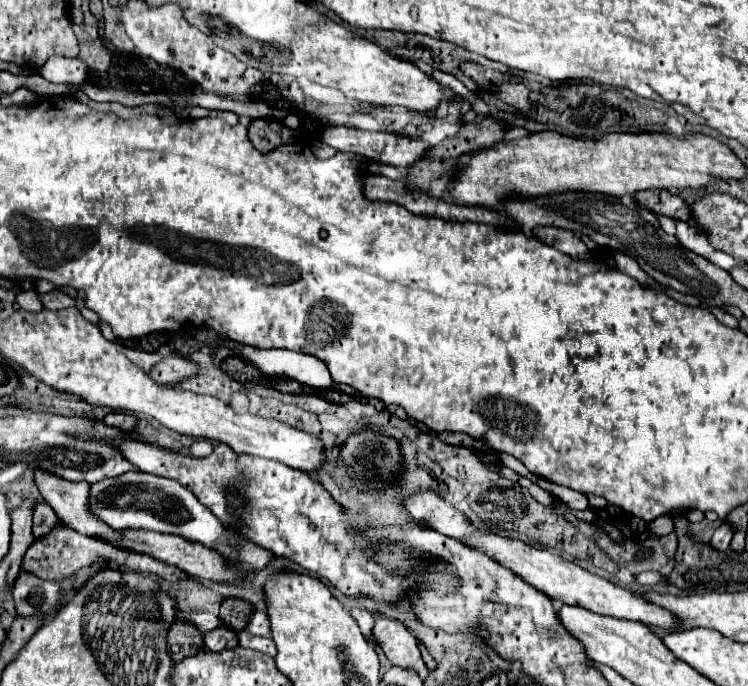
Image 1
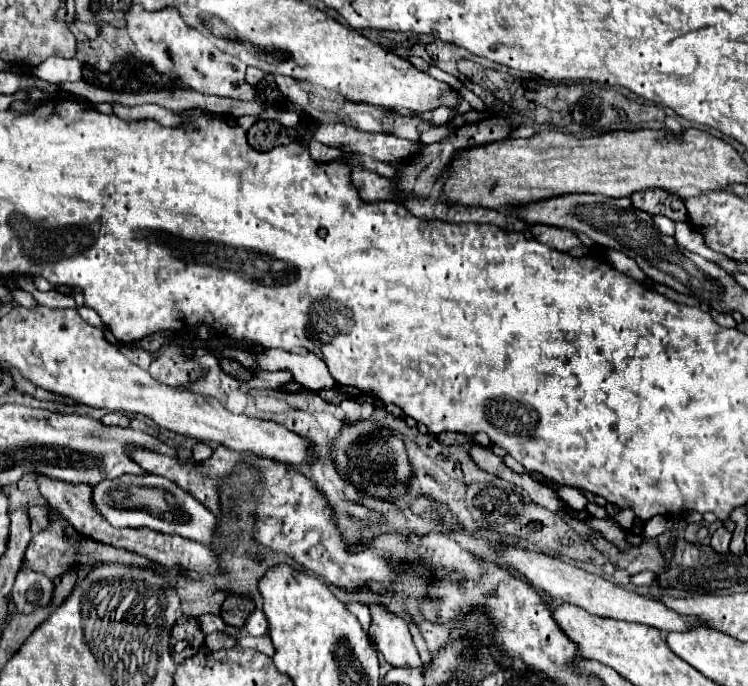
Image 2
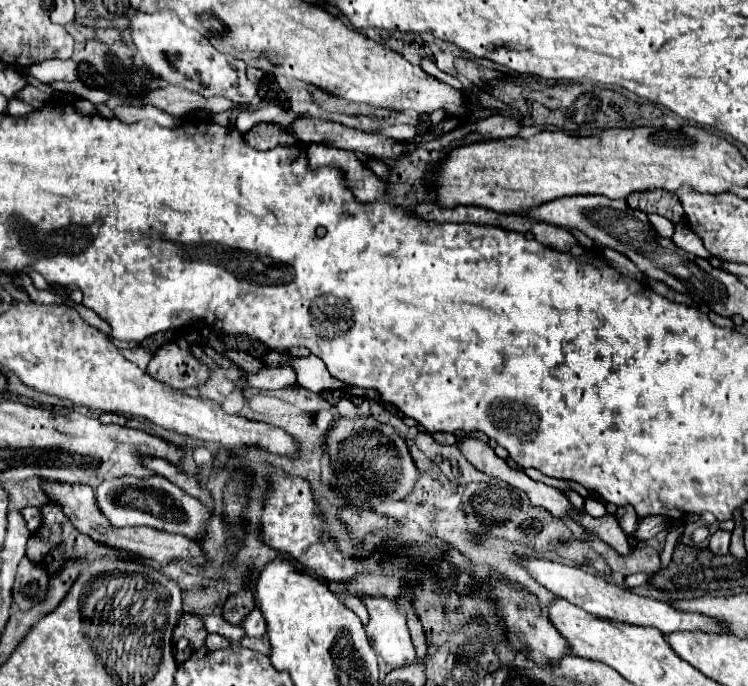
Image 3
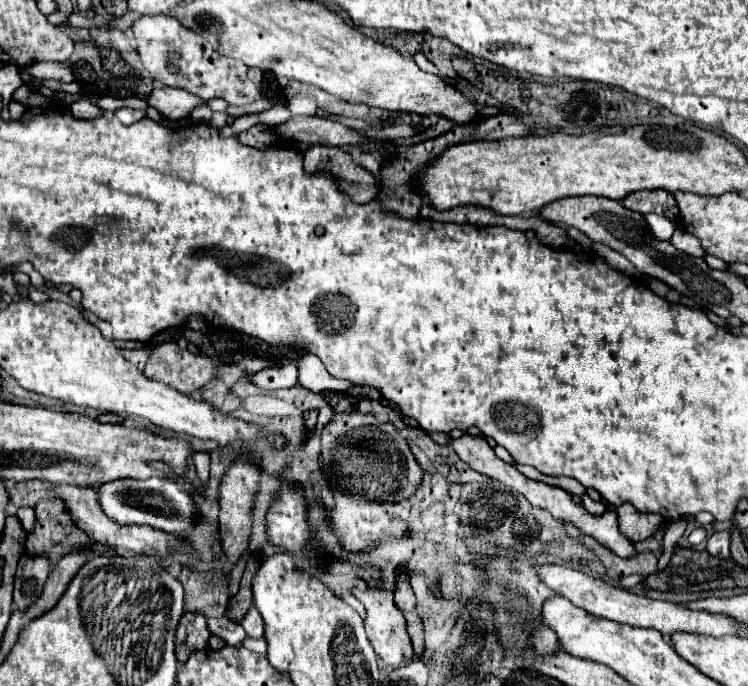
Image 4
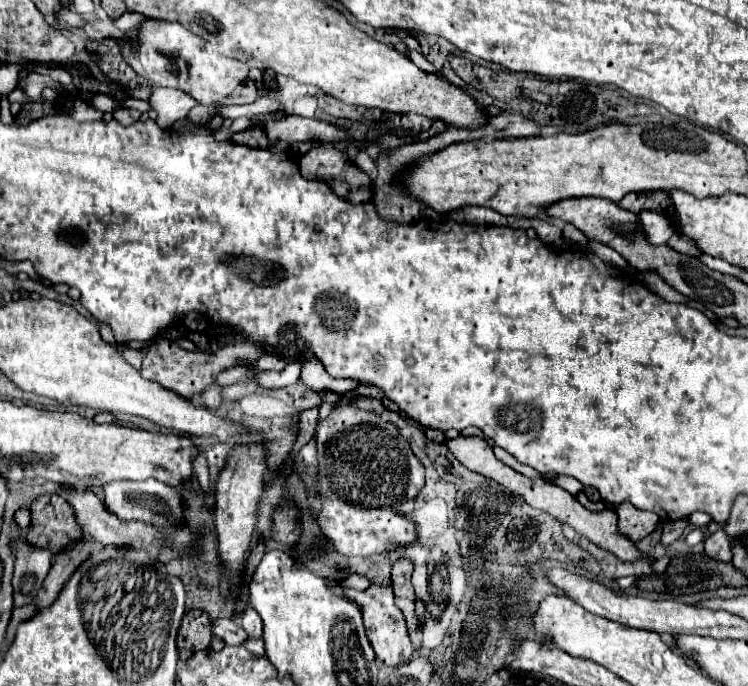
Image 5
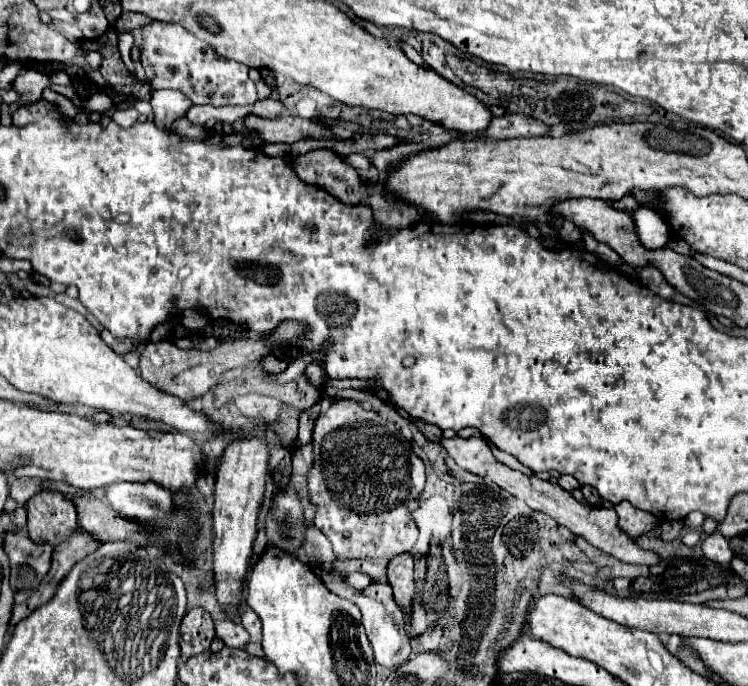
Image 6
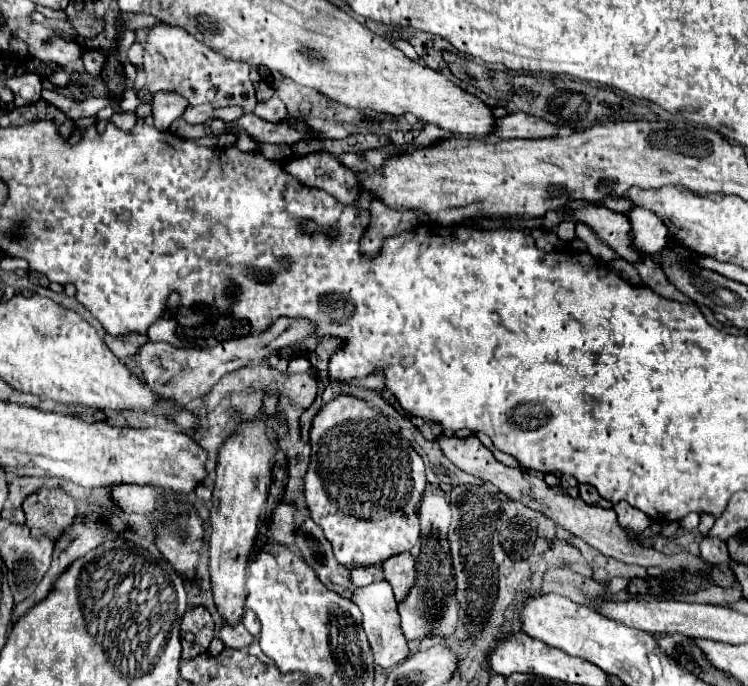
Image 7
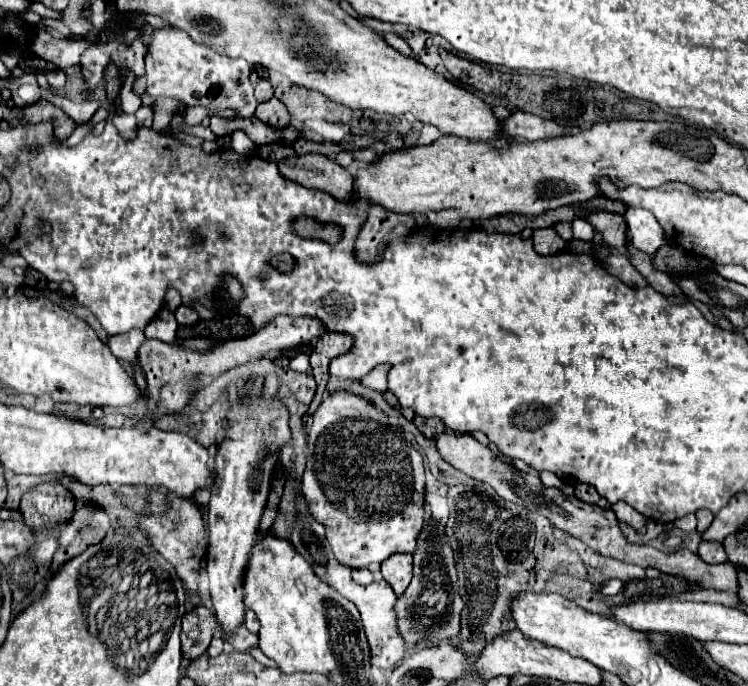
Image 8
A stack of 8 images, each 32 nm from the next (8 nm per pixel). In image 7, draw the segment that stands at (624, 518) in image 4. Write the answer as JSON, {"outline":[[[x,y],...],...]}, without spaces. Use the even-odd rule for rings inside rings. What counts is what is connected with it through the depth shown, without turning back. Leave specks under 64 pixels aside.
{"outline":[[[618,502],[618,504],[614,506],[614,512],[618,514],[620,526],[622,526],[622,528],[628,528],[628,530],[632,530],[632,532],[638,532],[638,534],[640,534],[644,528],[650,526],[650,518],[648,518],[644,512],[632,508],[628,502]]]}

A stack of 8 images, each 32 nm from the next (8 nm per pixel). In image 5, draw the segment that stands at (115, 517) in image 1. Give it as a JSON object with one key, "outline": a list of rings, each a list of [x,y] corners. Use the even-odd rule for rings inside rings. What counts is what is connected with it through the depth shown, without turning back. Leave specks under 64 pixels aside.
{"outline":[[[144,480],[144,482],[112,482],[104,486],[104,504],[106,508],[116,514],[120,520],[138,520],[148,522],[156,528],[170,530],[182,516],[182,500],[180,488],[172,488],[168,484],[160,484],[158,480]]]}

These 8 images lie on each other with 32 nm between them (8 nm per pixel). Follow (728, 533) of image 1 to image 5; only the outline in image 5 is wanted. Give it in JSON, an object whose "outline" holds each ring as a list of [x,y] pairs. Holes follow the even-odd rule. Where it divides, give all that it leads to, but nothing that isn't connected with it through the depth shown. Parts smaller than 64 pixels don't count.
{"outline":[[[722,530],[710,534],[710,536],[704,540],[704,554],[708,554],[708,556],[714,558],[714,560],[720,560],[720,562],[730,562],[730,560],[732,560],[730,538],[728,538]]]}

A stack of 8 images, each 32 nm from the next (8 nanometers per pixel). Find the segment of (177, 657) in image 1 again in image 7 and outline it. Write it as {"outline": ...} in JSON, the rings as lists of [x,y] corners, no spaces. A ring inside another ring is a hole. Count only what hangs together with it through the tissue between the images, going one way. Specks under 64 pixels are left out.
{"outline":[[[204,606],[190,608],[182,618],[182,660],[190,660],[204,654],[210,646],[210,640],[214,638],[214,630],[216,624]]]}

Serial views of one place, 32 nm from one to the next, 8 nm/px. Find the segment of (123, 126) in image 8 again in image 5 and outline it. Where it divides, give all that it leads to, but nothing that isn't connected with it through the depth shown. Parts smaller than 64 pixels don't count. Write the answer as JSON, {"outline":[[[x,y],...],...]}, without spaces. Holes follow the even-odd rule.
{"outline":[[[118,108],[118,110],[114,110],[114,118],[122,126],[130,126],[130,124],[134,124],[140,118],[140,112],[138,110],[132,110],[132,108]]]}

